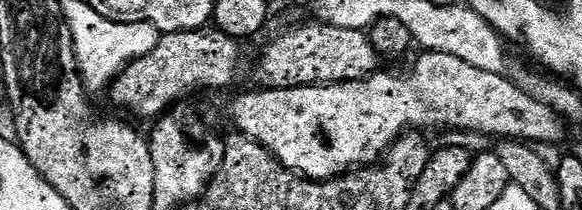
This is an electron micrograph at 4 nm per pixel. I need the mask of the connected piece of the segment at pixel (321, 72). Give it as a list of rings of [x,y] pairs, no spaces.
[[[325,21],[294,27],[278,35],[258,59],[258,79],[266,89],[317,87],[327,83],[351,83],[367,79],[379,70],[380,56],[372,49],[366,31],[353,31]]]

